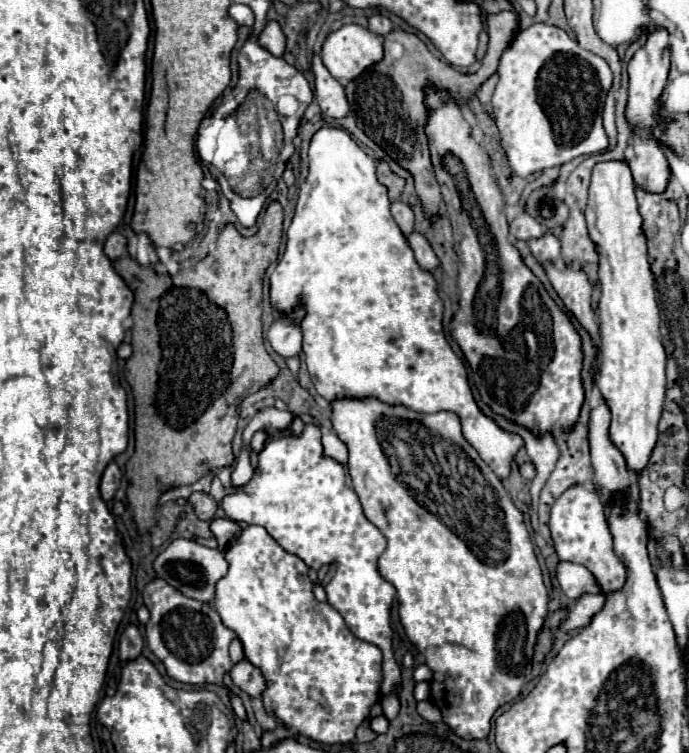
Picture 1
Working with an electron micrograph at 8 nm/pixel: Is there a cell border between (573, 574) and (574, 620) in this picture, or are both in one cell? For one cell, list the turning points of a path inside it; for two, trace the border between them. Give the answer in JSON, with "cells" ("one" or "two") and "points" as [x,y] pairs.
{"cells":"two","points":[[572,601],[579,600],[583,595],[586,594],[601,592]]}

